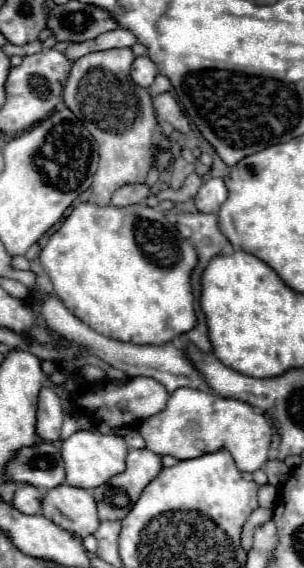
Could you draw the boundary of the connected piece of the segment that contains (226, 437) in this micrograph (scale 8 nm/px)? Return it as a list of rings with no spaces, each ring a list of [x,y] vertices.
[[[184,387],[176,389],[170,395],[164,411],[146,419],[140,425],[140,435],[146,441],[146,449],[150,449],[152,453],[158,453],[158,455],[172,455],[178,461],[202,457],[206,453],[216,453],[218,449],[228,449],[232,453],[232,459],[240,473],[258,471],[268,461],[268,449],[270,449],[270,441],[272,441],[272,429],[270,429],[266,417],[262,413],[256,413],[248,403],[238,401],[238,399],[218,397],[214,393],[206,393],[200,389],[184,389]]]

